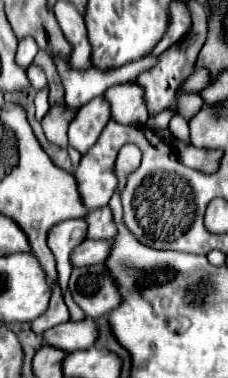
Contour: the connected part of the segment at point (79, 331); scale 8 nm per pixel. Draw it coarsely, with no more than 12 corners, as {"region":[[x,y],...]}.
{"region":[[94,320],[58,324],[44,332],[46,344],[66,352],[96,346]]}

